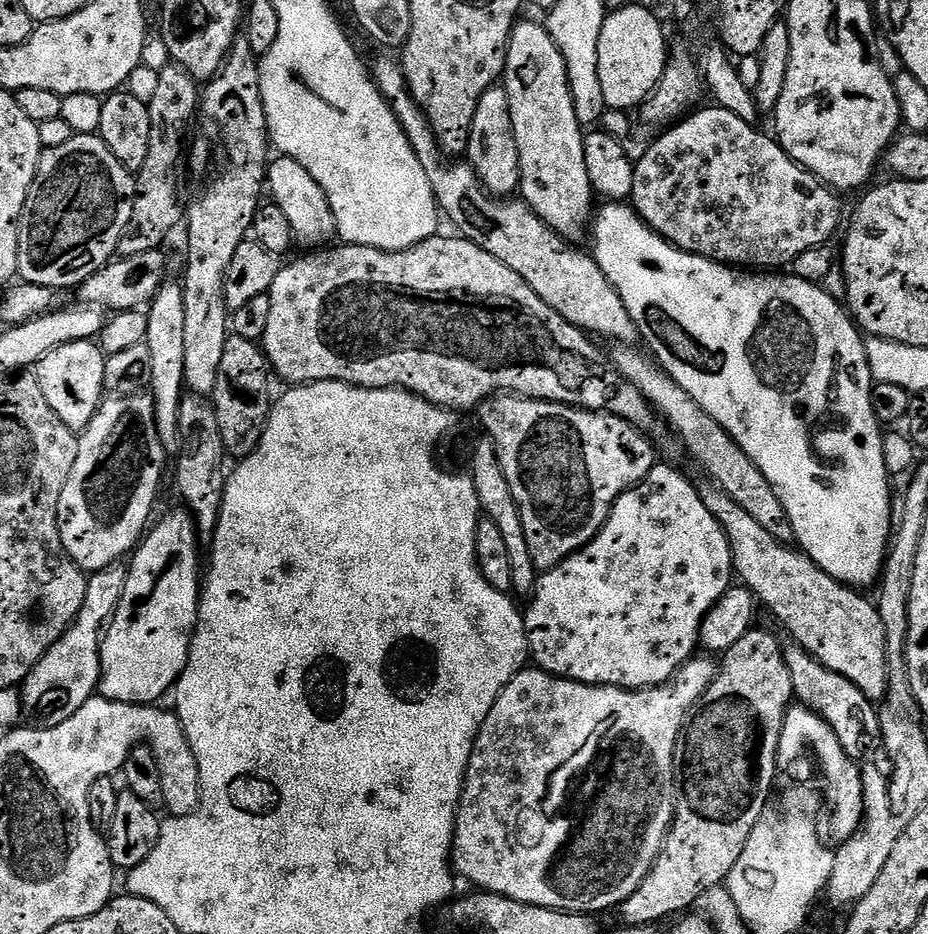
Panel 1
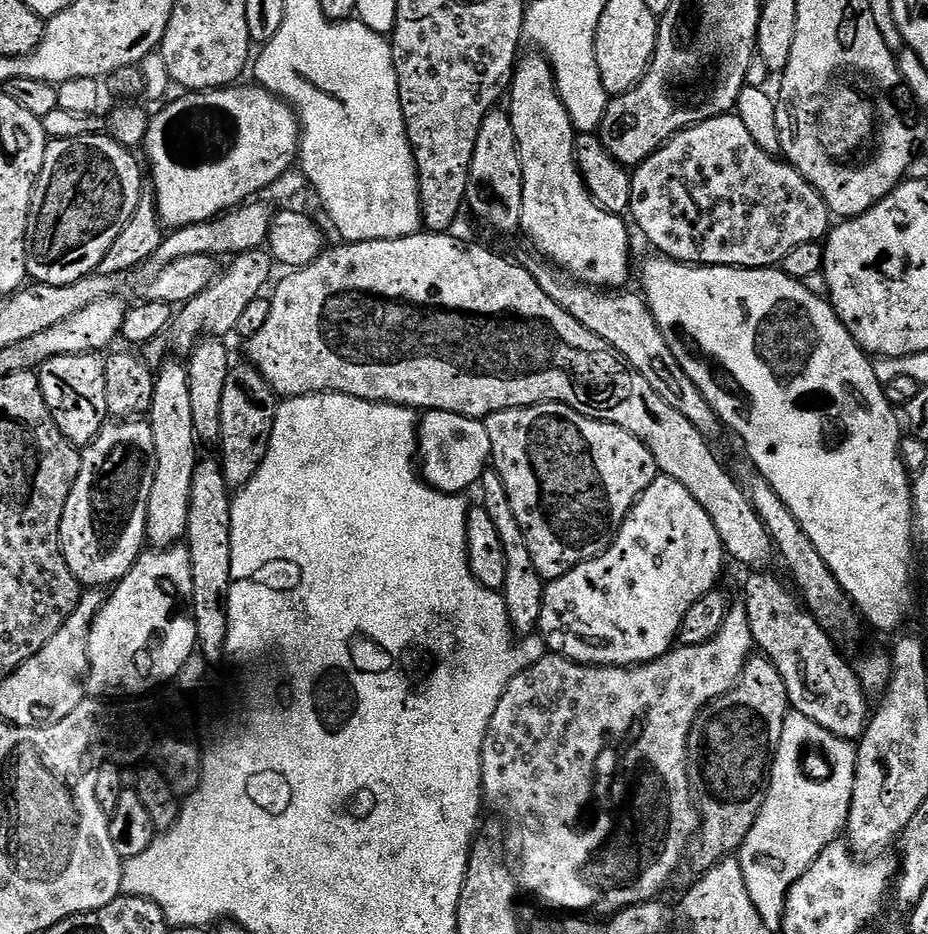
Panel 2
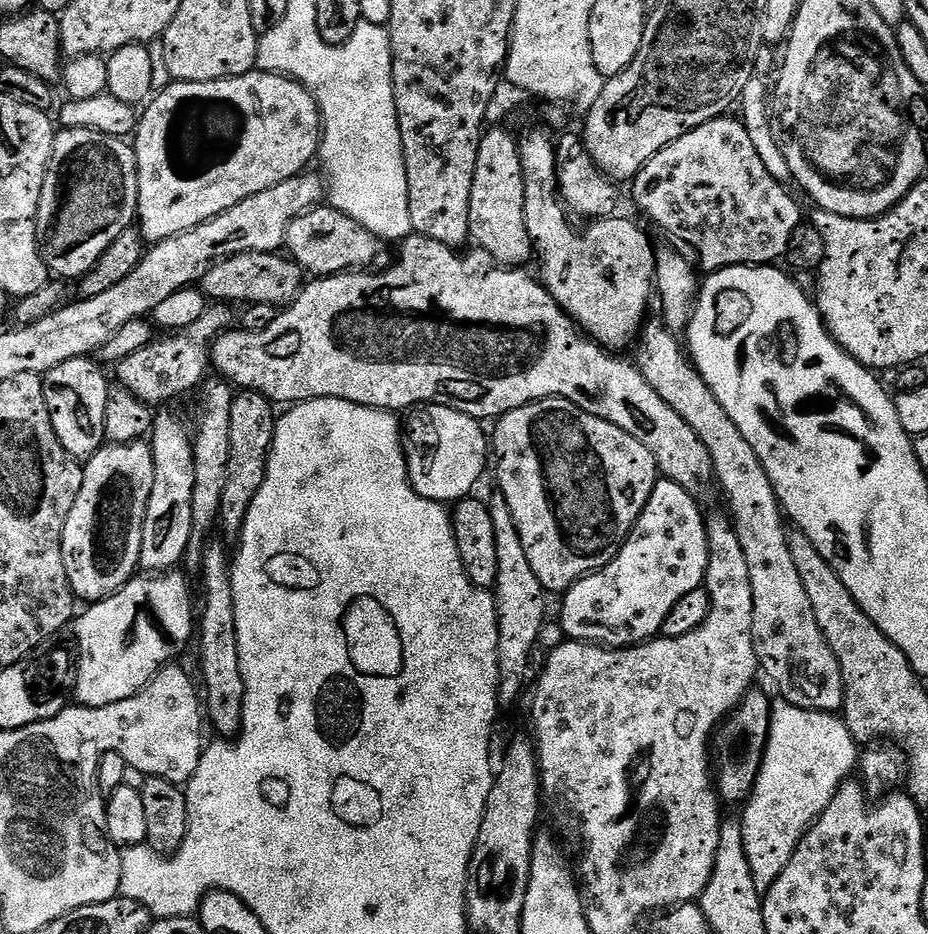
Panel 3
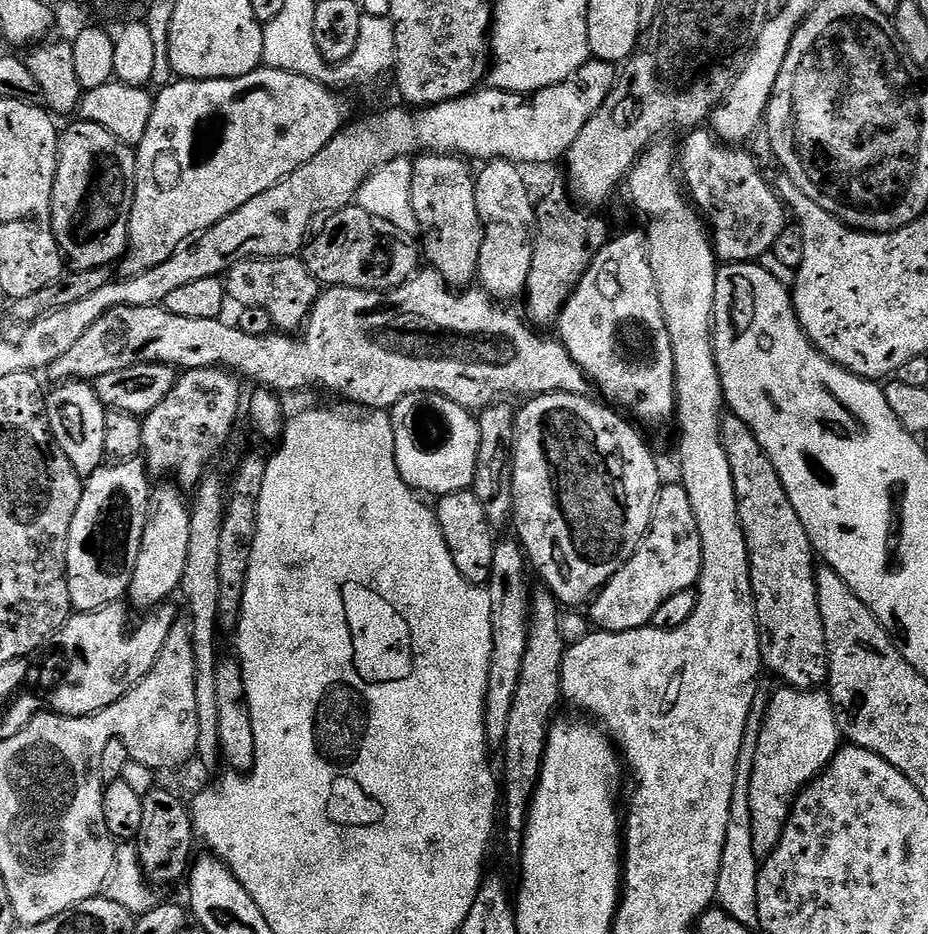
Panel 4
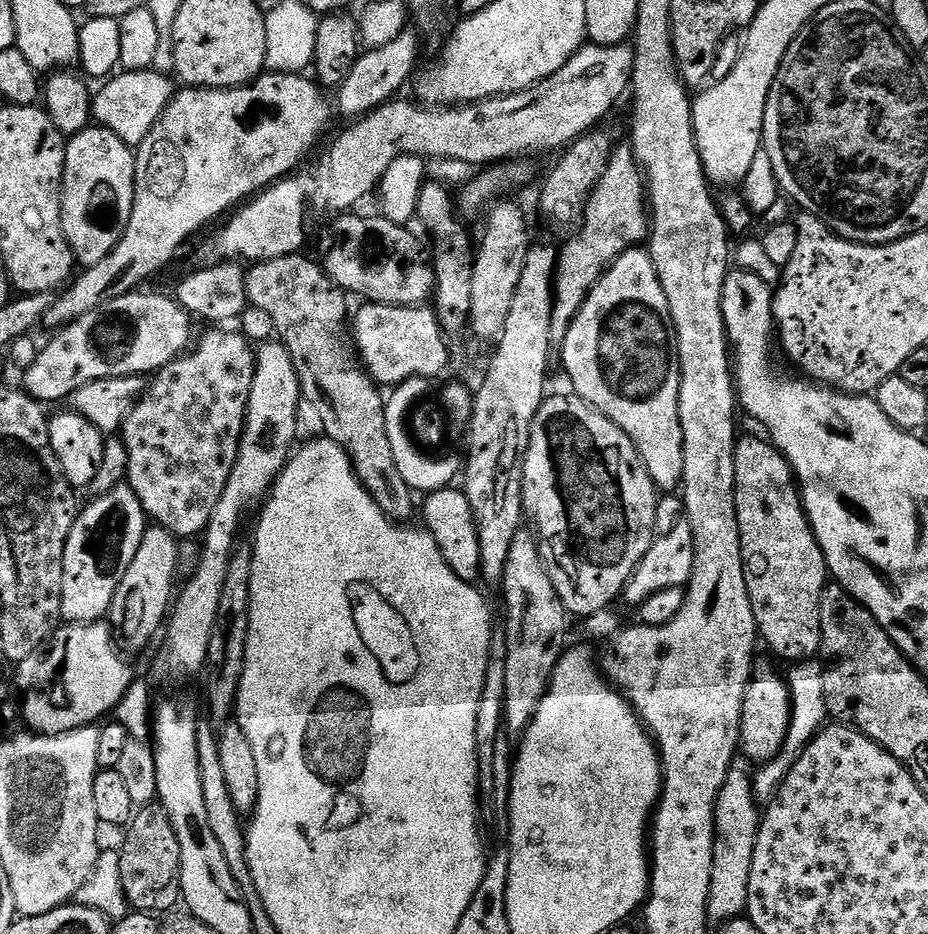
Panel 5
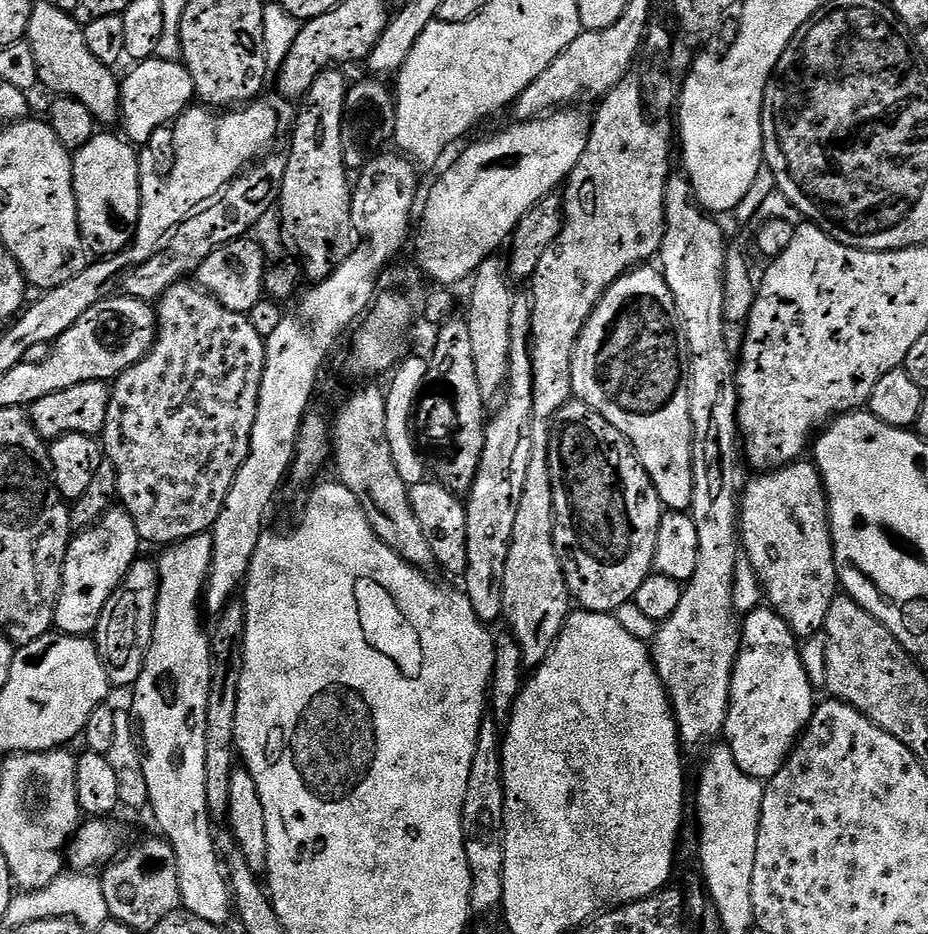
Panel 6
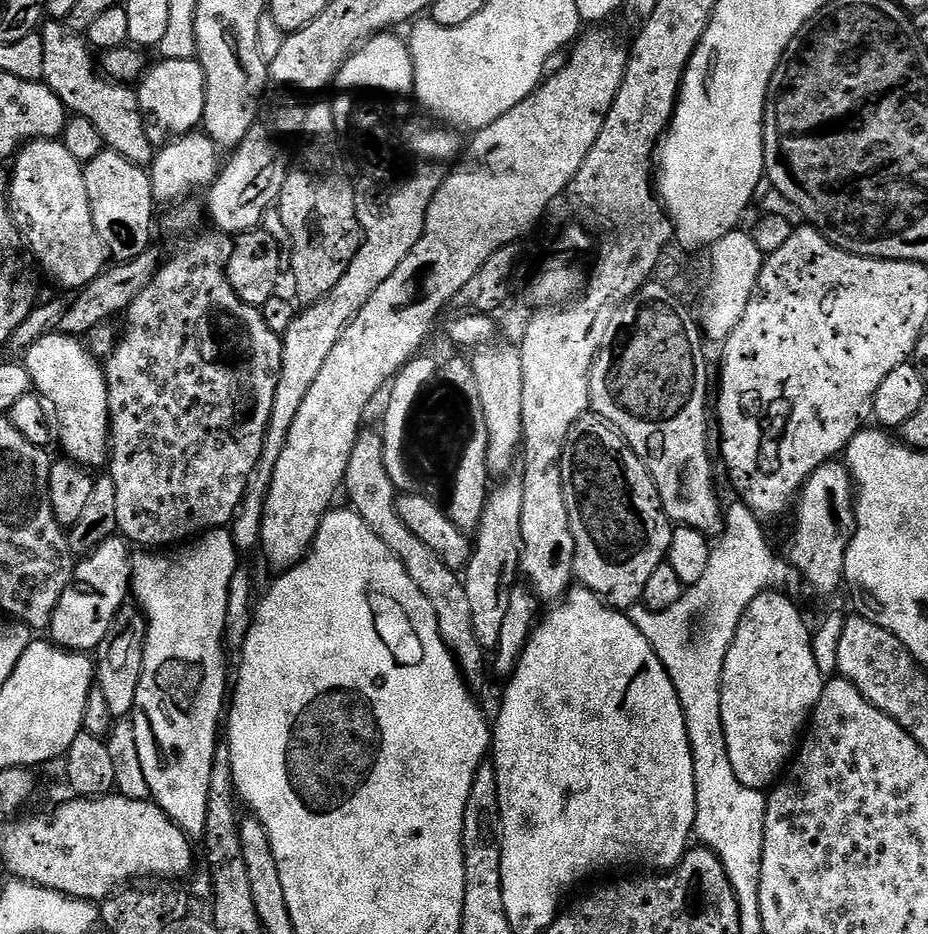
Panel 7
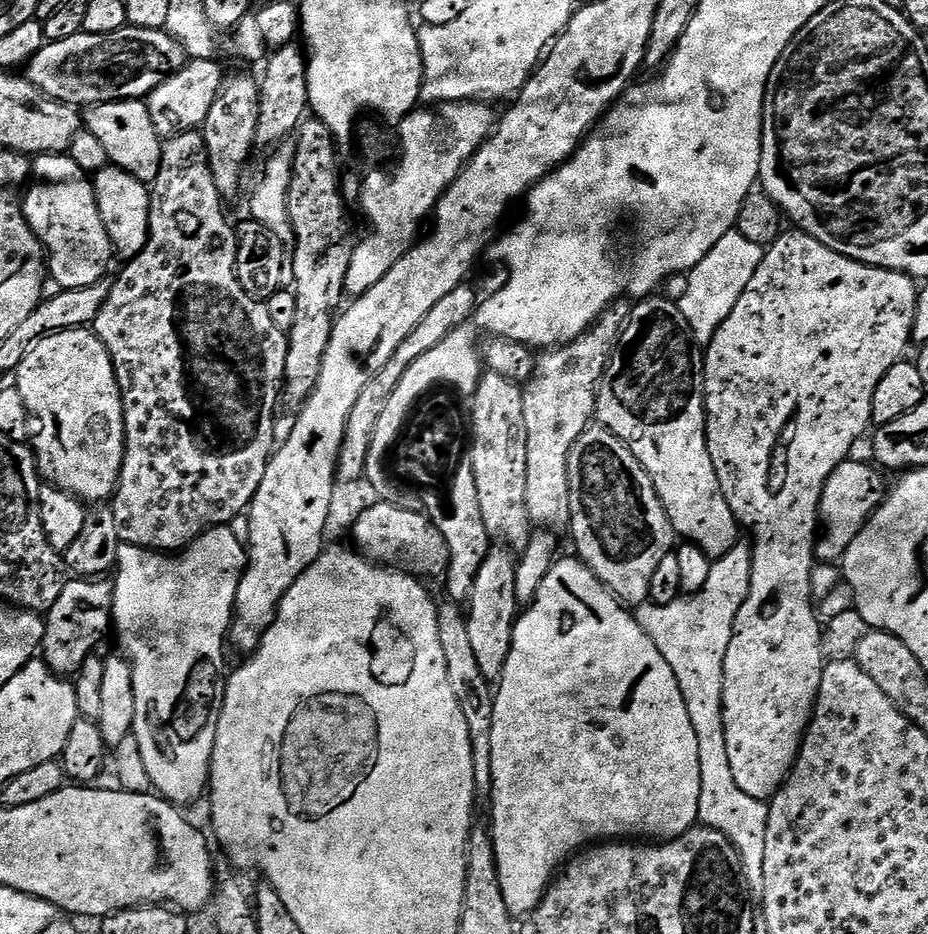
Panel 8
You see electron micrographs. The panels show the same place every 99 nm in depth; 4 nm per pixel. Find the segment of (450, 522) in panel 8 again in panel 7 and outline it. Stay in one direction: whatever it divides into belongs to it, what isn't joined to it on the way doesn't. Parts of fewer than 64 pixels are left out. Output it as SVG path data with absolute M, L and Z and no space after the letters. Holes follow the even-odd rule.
M452 356L444 364L444 380L448 384L453 384L462 395L468 399L467 407L470 412L470 431L468 441L464 447L464 453L457 459L456 474L450 481L452 487L452 497L446 503L448 517L458 526L460 532L467 534L475 533L476 527L480 525L482 510L488 501L490 491L490 473L488 471L488 435L486 434L486 422L478 402L478 390L474 386L474 370L471 359L460 356Z

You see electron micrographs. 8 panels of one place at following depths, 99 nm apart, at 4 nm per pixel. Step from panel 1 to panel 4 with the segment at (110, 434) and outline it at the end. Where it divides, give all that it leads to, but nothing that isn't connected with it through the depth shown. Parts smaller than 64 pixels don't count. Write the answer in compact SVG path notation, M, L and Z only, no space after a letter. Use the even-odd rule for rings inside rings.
M140 458L109 463L84 480L82 502L74 510L66 546L70 602L76 612L93 612L127 597L148 517L148 480L149 473Z

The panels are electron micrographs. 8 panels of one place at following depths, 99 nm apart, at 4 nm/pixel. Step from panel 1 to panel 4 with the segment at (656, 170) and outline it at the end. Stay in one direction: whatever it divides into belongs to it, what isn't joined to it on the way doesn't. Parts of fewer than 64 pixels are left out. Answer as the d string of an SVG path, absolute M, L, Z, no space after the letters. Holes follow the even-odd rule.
M692 130L687 133L684 140L684 149L681 147L678 152L678 170L693 202L699 210L703 219L710 229L710 238L713 242L713 249L716 251L717 259L721 263L749 263L766 256L774 244L778 242L778 234L789 227L790 216L786 211L783 200L780 199L777 189L768 185L766 177L760 173L756 160L748 152L743 152L740 146L721 146L714 139L711 131Z

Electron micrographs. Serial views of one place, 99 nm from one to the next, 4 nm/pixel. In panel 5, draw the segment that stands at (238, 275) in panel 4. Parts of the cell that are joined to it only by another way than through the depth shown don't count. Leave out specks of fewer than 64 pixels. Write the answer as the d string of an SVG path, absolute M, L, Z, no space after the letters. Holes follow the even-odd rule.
M297 254L295 256L283 256L282 258L274 258L273 260L261 260L253 263L247 269L248 277L246 278L246 294L248 295L248 302L251 307L258 310L266 310L270 314L270 318L274 318L274 326L276 327L276 336L279 343L283 344L288 349L290 358L294 362L296 372L300 376L300 394L305 401L312 403L312 408L316 411L316 416L320 419L320 424L324 427L323 435L340 444L344 448L350 459L352 459L352 470L356 473L356 477L360 480L360 485L368 491L374 500L378 502L378 506L391 520L397 522L408 522L412 516L412 499L414 493L408 487L407 482L402 478L402 474L398 474L398 466L394 462L394 450L390 450L390 438L386 434L386 410L384 405L386 403L385 397L380 397L381 389L378 387L375 380L368 375L367 371L362 367L357 353L354 351L354 341L350 335L350 308L348 312L348 300L344 289L336 287L336 284L324 272L323 267L319 263L316 264L312 260L307 260L304 254Z

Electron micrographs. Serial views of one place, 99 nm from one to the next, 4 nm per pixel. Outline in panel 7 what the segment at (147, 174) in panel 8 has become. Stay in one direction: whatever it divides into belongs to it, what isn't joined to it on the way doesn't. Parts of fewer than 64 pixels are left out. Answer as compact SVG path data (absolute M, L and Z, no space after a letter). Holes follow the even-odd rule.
M56 18L49 19L47 22L49 23L48 25L45 23L39 29L43 51L43 83L47 84L50 90L54 90L54 94L64 103L69 113L90 118L90 122L94 122L94 127L98 130L98 134L102 134L105 145L111 151L122 154L122 158L126 158L135 164L141 166L151 165L154 147L152 148L152 140L148 137L151 136L149 129L144 126L144 117L140 115L140 104L136 101L137 89L126 84L117 84L98 74L97 61L96 64L92 61L93 49L89 47L81 33L70 30L67 23L61 22Z

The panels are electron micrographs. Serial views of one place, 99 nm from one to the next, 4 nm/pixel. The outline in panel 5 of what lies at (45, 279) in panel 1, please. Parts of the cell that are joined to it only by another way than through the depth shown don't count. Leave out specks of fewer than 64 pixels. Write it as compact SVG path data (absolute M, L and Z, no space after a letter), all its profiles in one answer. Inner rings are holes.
M90 126L86 130L82 130L65 143L64 149L66 150L66 162L64 163L64 181L60 187L62 230L66 234L66 242L72 248L75 263L84 268L93 268L95 264L102 262L102 258L106 258L106 254L110 254L114 250L114 246L118 246L118 242L126 234L126 226L130 222L130 214L134 206L134 194L136 193L136 157L133 149L126 142L122 142L122 138L118 138L118 134L114 134L103 126Z

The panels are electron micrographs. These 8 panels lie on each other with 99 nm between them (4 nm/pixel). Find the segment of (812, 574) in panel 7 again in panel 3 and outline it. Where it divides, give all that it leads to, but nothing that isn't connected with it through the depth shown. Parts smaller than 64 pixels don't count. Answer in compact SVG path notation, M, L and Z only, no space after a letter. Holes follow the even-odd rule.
M649 319L643 325L644 345L634 357L646 382L655 390L662 402L678 414L702 438L702 446L710 450L712 470L718 488L724 491L732 507L730 519L736 530L738 542L742 542L742 554L746 554L746 566L750 566L750 586L754 594L754 622L752 636L756 640L756 663L776 683L779 695L794 706L806 710L839 713L844 706L842 670L834 650L826 642L814 618L814 606L806 595L806 586L794 566L794 557L788 545L789 525L784 509L776 497L774 486L758 458L754 446L742 438L742 430L730 422L730 414L722 410L718 398L706 386L696 371L685 349L678 341L677 333L664 325L663 319Z

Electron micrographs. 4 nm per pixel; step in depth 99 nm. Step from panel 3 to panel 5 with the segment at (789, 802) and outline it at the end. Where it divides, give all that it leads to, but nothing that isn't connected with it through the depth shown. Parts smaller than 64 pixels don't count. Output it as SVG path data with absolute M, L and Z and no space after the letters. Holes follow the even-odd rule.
M819 659L801 660L793 663L789 672L786 672L788 689L792 695L792 717L790 718L790 730L786 734L784 748L773 760L761 764L754 772L754 787L756 799L767 802L775 796L780 784L786 778L788 771L794 766L799 752L806 747L811 740L820 733L826 721L829 719L826 706L826 686L824 685L825 665Z

